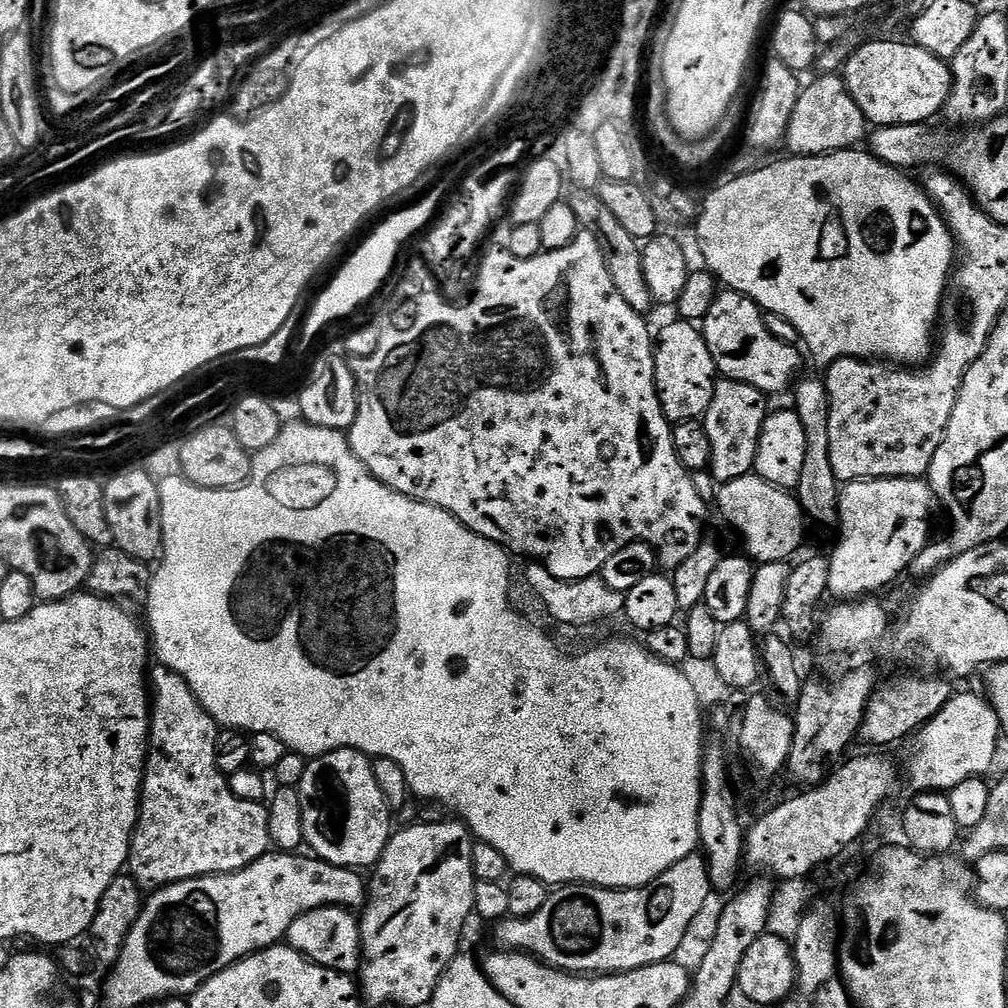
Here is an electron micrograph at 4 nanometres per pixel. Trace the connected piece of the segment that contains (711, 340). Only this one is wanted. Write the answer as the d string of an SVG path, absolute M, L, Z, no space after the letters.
M731 290L721 291L714 306L710 306L710 314L702 321L702 331L717 373L723 379L749 384L765 394L793 387L800 368L801 349L782 342L770 331L765 313L749 296Z

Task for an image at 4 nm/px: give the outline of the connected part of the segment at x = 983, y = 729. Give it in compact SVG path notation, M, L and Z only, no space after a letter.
M957 691L953 694L949 700L946 702L944 706L940 710L938 710L937 714L931 721L927 724L923 724L919 731L913 732L910 739L907 741L906 746L908 749L904 752L904 768L902 764L902 772L908 775L908 784L913 789L911 790L916 794L946 794L952 789L954 786L958 786L958 782L966 782L966 778L974 778L975 776L984 776L988 774L988 771L992 768L992 763L996 760L996 747L1000 744L1000 739L1002 739L1002 733L1000 731L1000 723L998 722L998 716L996 711L992 708L992 703L988 701L983 695L980 696L976 692L960 692Z

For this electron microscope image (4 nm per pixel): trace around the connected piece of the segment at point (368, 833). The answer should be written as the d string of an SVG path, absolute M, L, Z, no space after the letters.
M339 748L328 752L325 756L309 759L306 774L302 774L302 782L298 785L298 791L302 802L304 844L312 847L311 851L319 859L339 868L357 870L371 869L378 863L380 855L386 850L388 838L394 831L393 813L388 807L382 790L378 790L378 781L374 778L372 760L369 757L353 748Z

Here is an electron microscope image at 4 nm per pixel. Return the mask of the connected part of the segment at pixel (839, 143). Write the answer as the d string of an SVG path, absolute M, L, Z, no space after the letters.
M820 74L813 84L803 85L786 137L788 152L794 156L827 156L829 152L855 149L868 136L868 123L858 102L850 94L843 75Z

